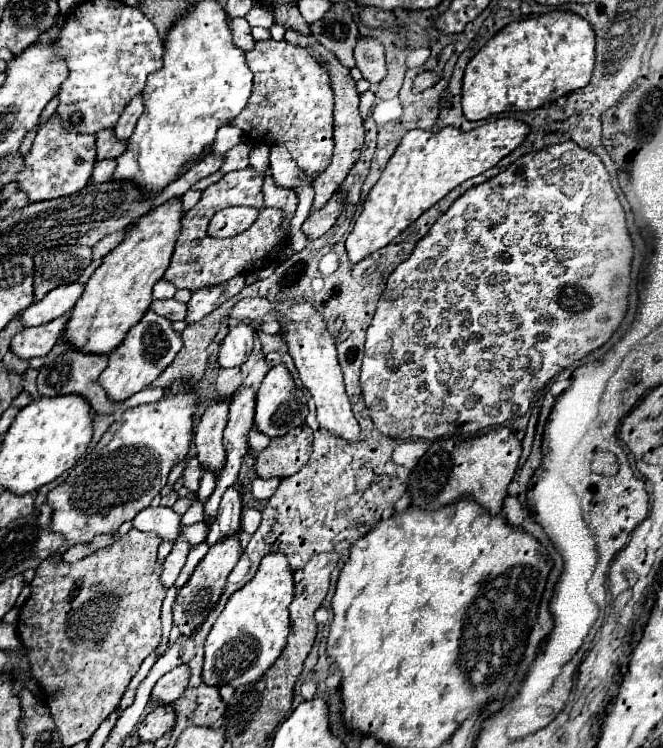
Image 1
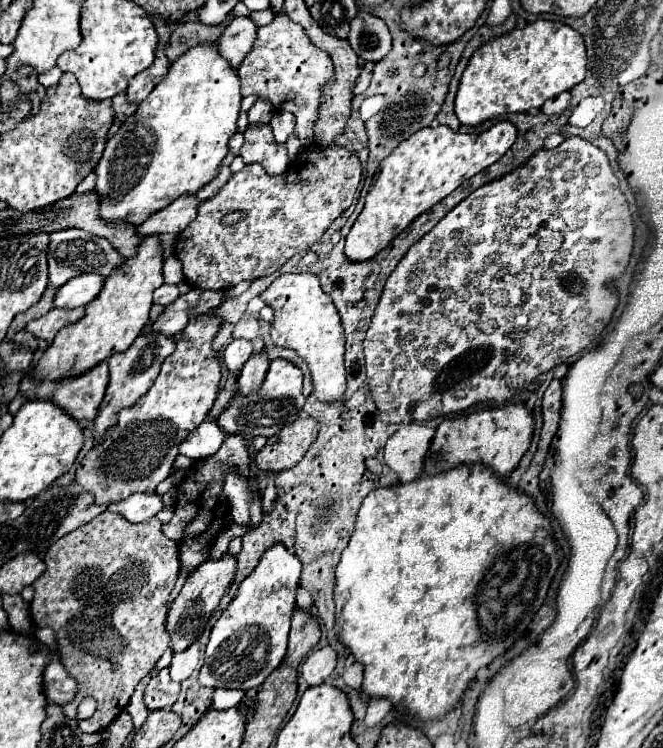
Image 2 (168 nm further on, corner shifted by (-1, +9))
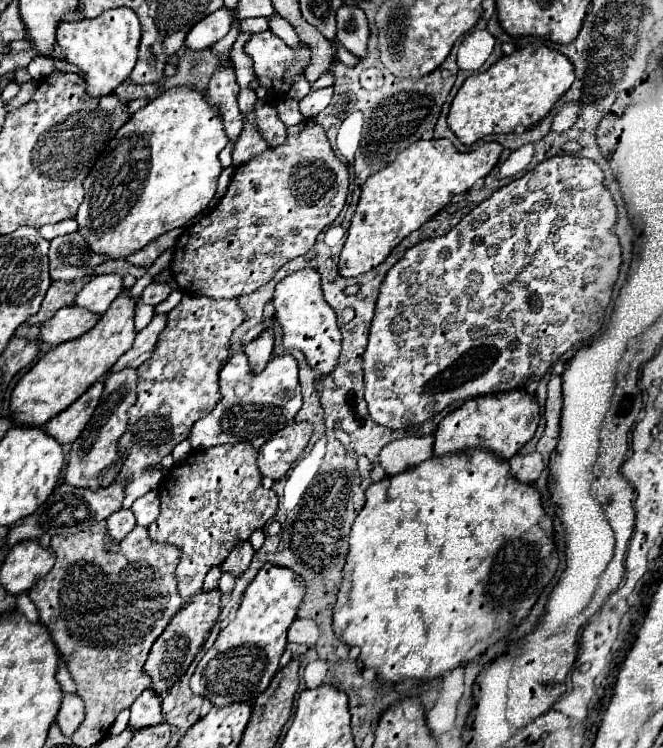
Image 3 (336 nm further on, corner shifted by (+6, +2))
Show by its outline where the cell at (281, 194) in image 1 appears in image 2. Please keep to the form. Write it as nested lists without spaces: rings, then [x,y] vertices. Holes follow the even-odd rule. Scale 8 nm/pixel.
[[[269,125],[247,127],[245,145],[241,147],[239,155],[245,163],[259,163],[273,177],[285,175],[285,169],[289,167],[287,149],[285,145],[275,143]]]

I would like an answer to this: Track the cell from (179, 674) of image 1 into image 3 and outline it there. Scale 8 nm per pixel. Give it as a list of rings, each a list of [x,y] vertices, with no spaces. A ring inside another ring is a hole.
[[[146,688],[130,706],[128,726],[132,730],[140,730],[140,728],[156,726],[160,722],[162,722],[162,702],[150,688]]]

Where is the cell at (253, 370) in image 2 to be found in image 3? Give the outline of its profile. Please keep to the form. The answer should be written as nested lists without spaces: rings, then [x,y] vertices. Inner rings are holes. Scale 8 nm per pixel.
[[[270,328],[260,332],[252,342],[246,344],[244,352],[254,372],[262,372],[262,368],[268,364],[268,360],[272,358],[272,346],[274,346],[274,332]]]

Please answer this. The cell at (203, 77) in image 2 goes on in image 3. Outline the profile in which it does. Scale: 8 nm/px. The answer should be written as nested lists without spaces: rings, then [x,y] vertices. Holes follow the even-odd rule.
[[[186,86],[162,92],[162,96],[150,100],[148,106],[138,110],[132,120],[118,130],[102,152],[100,160],[86,176],[86,196],[76,214],[78,232],[94,252],[104,256],[104,260],[118,260],[138,252],[158,236],[186,226],[194,216],[208,208],[216,194],[218,176],[222,172],[218,154],[226,142],[228,136],[222,130],[222,116],[218,108],[208,104],[202,92]]]

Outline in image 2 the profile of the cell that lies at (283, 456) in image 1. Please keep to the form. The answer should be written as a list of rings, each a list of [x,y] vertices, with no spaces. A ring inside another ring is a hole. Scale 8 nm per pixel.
[[[299,417],[275,437],[269,437],[265,447],[255,455],[255,465],[263,471],[285,471],[295,467],[311,443],[317,439],[319,423],[313,417]]]

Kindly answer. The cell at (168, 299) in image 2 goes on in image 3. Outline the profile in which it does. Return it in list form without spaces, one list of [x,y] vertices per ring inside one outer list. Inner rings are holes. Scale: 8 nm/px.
[[[150,282],[142,292],[142,300],[150,306],[158,306],[162,300],[168,298],[170,292],[172,292],[172,288],[168,282]]]

